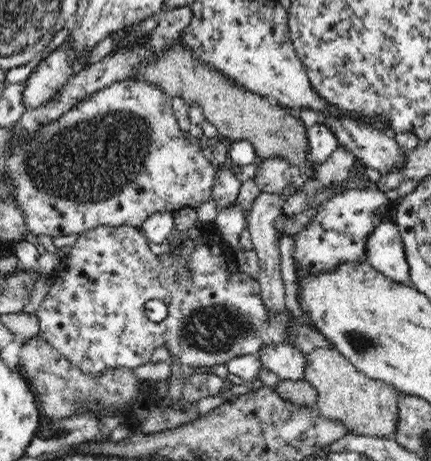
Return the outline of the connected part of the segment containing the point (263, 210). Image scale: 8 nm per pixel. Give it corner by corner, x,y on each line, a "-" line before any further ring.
260,192
257,200
253,202
253,206
248,210
247,229
250,233
250,238
253,242
254,250
259,257
261,267
258,283
261,288
261,295
267,307
278,308
285,305
285,285
283,284
283,268
280,261
280,250
278,247
277,230
274,227
276,218
283,214
282,207
284,206
281,193
270,194
269,192

